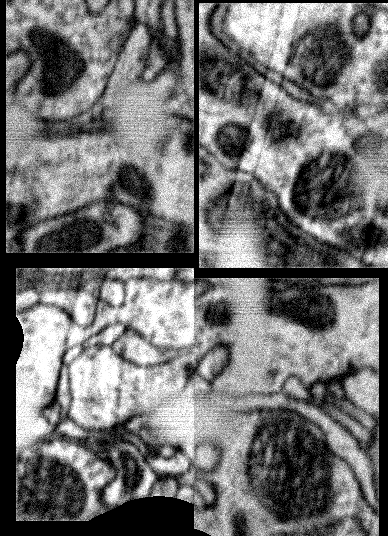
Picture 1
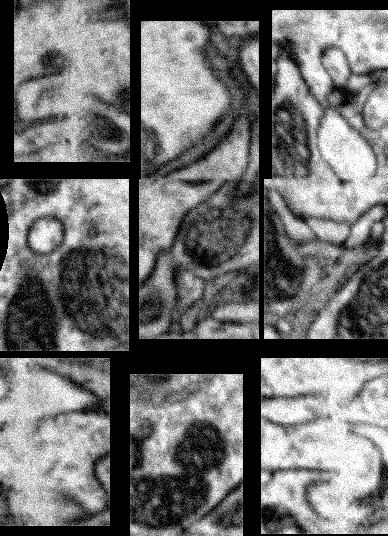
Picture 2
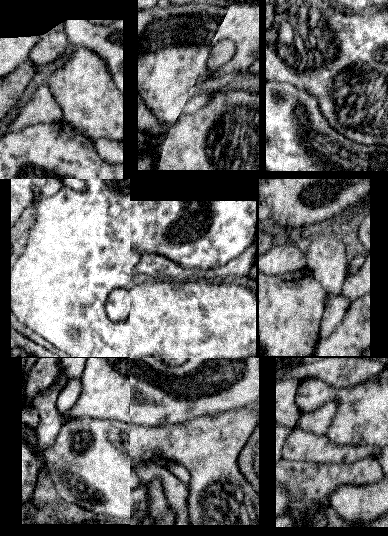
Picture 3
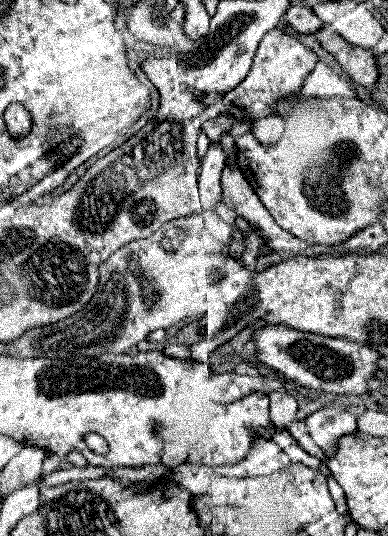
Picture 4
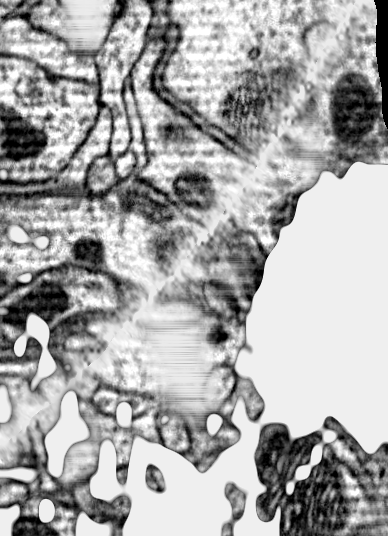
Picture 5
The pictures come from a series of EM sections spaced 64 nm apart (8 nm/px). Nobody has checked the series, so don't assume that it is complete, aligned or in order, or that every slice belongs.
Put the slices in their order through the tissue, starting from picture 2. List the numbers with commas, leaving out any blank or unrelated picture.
2, 5, 1, 4, 3

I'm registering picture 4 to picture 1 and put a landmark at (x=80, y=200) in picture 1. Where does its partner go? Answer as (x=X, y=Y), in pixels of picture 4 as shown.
(x=304, y=318)

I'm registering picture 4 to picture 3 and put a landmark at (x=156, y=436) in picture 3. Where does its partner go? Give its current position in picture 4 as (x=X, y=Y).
(x=224, y=96)

